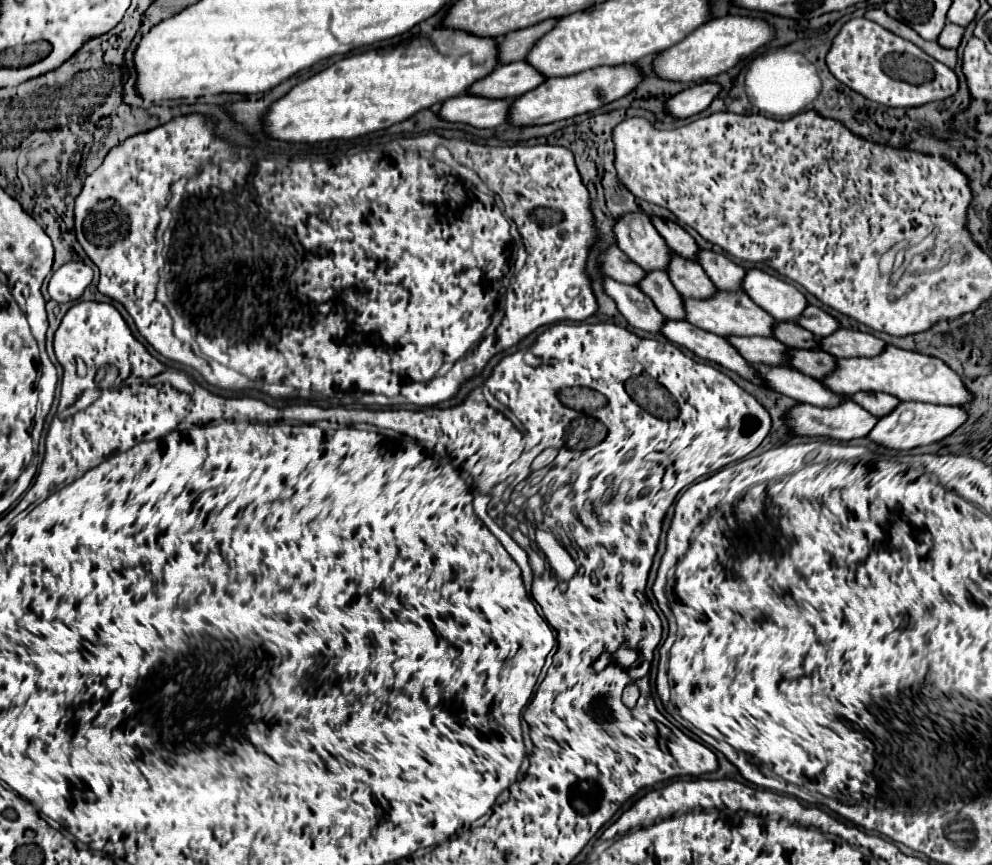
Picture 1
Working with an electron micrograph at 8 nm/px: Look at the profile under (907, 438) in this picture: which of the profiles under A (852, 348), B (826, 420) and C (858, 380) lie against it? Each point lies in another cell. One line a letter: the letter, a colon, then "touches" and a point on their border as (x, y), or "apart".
A: apart
B: touches (873, 427)
C: touches (934, 404)

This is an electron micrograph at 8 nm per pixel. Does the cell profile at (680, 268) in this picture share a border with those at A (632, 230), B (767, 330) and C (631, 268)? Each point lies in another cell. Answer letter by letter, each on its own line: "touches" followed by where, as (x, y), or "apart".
A: touches (670, 262)
B: touches (701, 299)
C: apart

